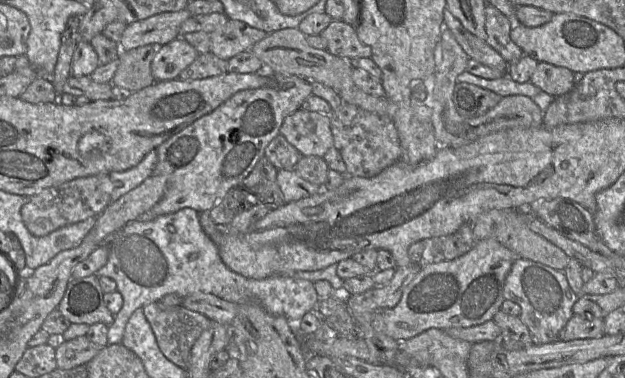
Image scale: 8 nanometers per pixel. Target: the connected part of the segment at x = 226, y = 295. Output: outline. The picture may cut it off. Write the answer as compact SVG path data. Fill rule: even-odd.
M183 208L171 214L159 216L151 221L134 220L119 231L109 235L102 245L108 245L107 263L96 273L99 277L109 277L116 282L117 291L123 297L123 306L115 315L108 329L108 344L122 341L126 324L132 313L145 305L159 302L167 294L177 294L182 298L195 293L213 294L224 300L242 304L255 302L273 315L284 316L291 323L297 323L306 313L315 311L319 296L314 283L296 276L271 276L264 279L246 278L230 270L221 260L216 244L204 232L199 213L192 208Z

